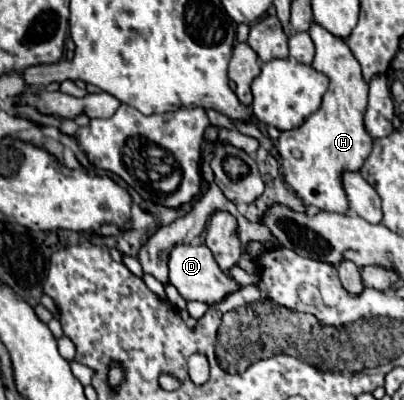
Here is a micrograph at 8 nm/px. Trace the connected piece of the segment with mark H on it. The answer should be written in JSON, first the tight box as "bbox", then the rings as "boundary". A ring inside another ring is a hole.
{"bbox":[275,25,373,213],"boundary":[[[313,25],[309,35],[315,43],[315,59],[311,65],[325,73],[331,79],[331,85],[319,111],[309,115],[303,127],[297,127],[295,131],[283,131],[275,147],[281,157],[279,161],[287,163],[287,167],[281,167],[283,181],[305,203],[305,207],[313,205],[319,211],[347,213],[349,201],[341,183],[341,175],[345,171],[359,171],[373,147],[373,139],[363,125],[369,85],[361,75],[359,61],[351,55],[351,49],[343,39],[335,39],[335,35],[323,31],[319,25]]]}

